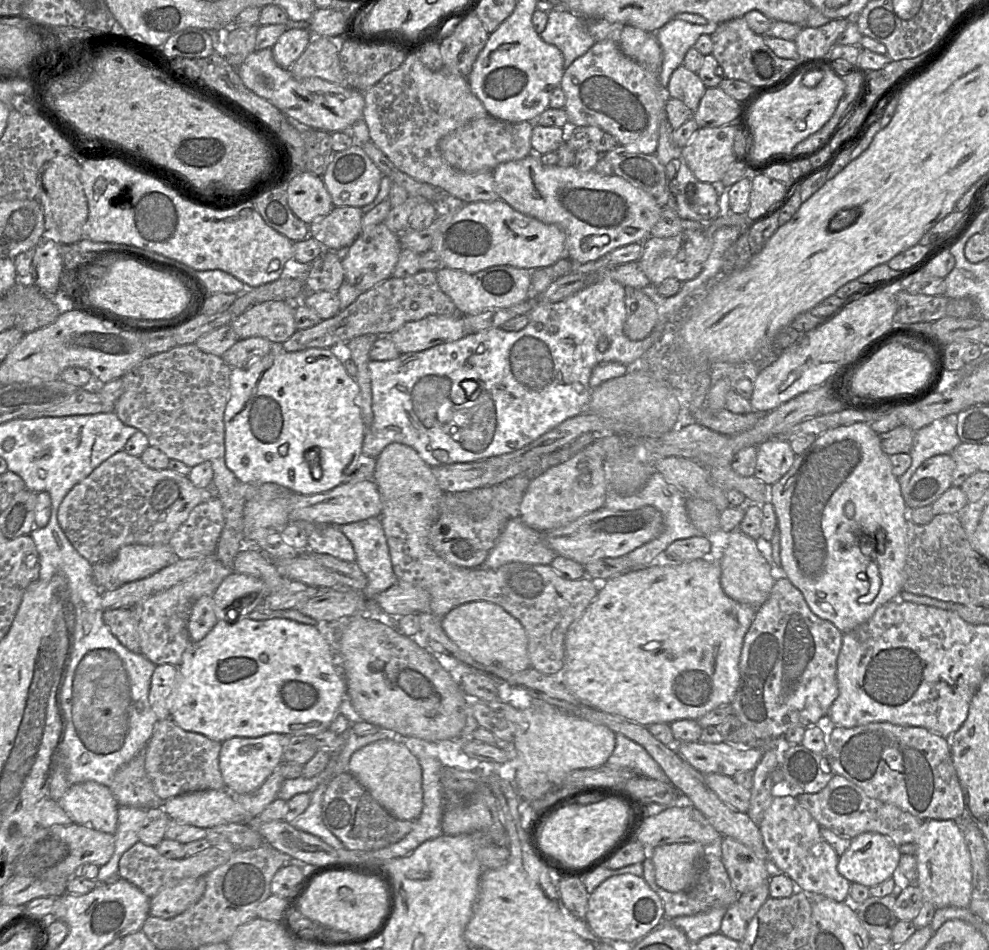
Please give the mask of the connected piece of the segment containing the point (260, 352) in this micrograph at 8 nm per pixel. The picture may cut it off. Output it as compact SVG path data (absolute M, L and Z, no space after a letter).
M263 337L239 339L221 357L231 368L244 367L248 363L267 355L271 351L272 346L273 343Z

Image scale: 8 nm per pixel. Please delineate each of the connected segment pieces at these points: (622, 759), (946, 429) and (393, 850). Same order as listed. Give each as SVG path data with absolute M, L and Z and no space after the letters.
M616 734L615 736L615 748L604 765L630 770L637 775L670 783L664 771L645 748L624 735Z
M949 415L915 432L910 452L912 465L898 478L901 491L906 490L913 474L928 459L950 455L961 444L957 434L957 415Z
M424 757L418 761L422 769L422 812L413 821L413 829L400 841L377 850L364 851L372 853L378 860L405 857L424 842L443 835L444 789L440 778L444 766L433 757Z

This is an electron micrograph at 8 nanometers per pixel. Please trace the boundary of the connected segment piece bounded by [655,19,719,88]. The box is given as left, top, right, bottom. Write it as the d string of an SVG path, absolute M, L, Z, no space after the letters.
M672 19L655 32L663 53L659 80L664 87L667 88L674 70L683 65L687 51L694 47L698 38L703 34L711 35L718 25L713 22L696 25L680 19Z

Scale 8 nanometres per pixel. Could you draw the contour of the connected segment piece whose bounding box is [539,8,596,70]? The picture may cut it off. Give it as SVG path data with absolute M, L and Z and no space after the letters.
M568 9L549 10L548 23L539 35L562 52L565 70L596 43L588 31L587 20Z

